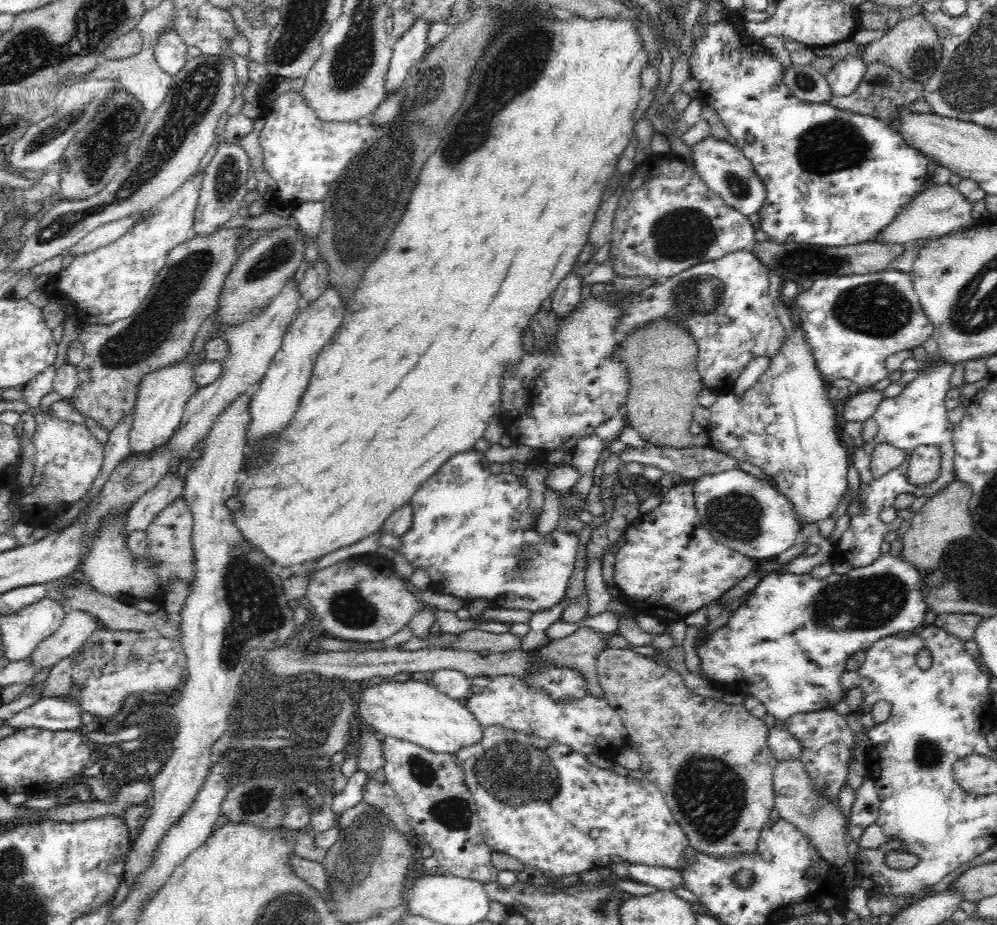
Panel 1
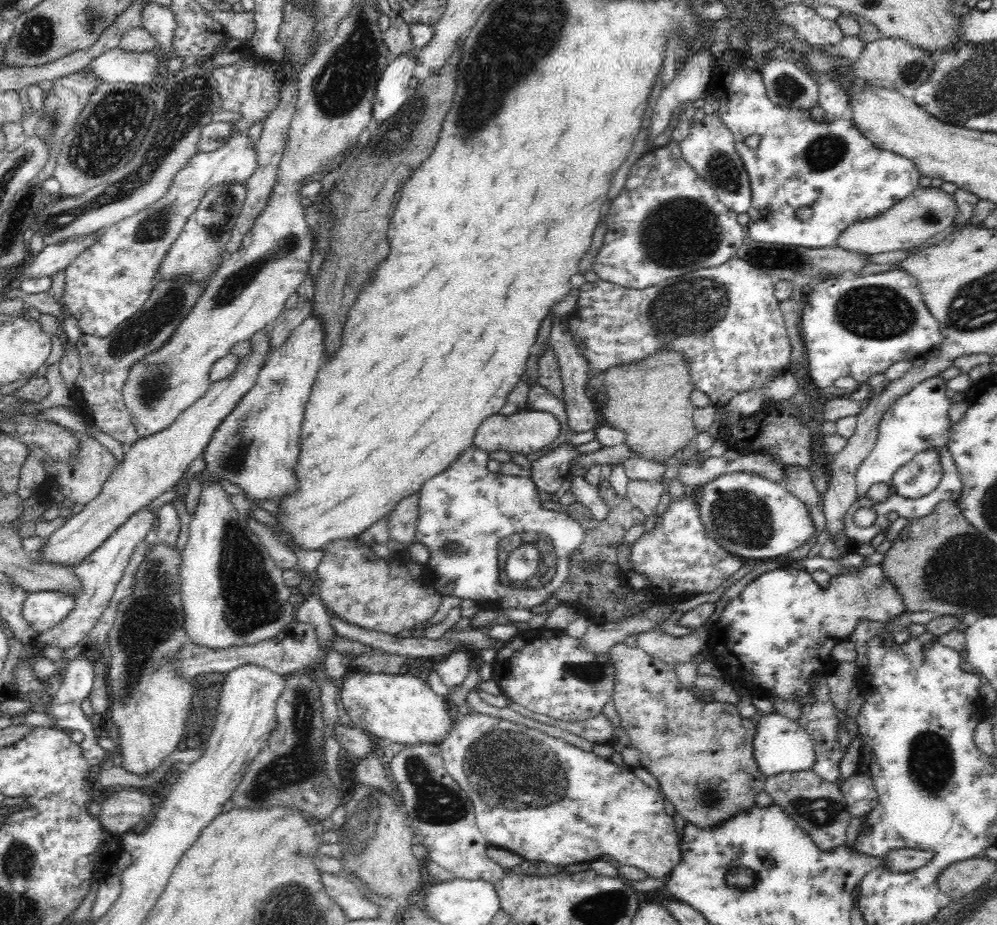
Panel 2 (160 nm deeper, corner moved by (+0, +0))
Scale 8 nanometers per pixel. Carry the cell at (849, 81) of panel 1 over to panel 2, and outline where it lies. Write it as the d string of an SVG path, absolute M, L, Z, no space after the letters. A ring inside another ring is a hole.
M832 79L817 82L816 86L819 92L817 104L824 111L821 120L824 123L833 123L841 119L842 114L848 108L848 95L844 93L844 89Z

